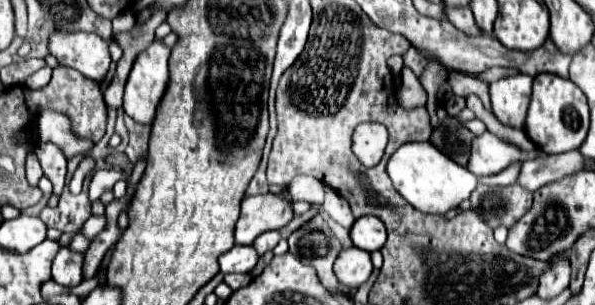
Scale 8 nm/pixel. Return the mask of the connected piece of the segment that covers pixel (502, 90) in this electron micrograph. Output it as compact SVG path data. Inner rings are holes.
M525 73L491 83L493 115L503 125L523 129L529 99L531 99L531 83L533 83L533 77Z

